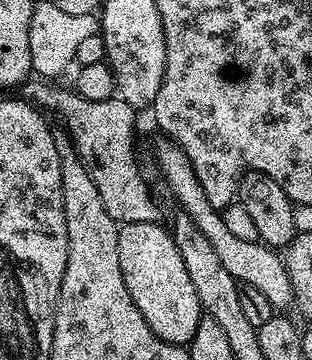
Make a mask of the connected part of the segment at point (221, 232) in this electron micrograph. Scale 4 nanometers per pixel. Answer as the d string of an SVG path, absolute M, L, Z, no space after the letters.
M161 139L157 145L157 169L161 172L161 177L165 180L167 188L173 192L173 197L178 201L180 212L186 213L203 235L207 235L207 243L215 247L223 267L231 271L231 275L241 285L256 287L260 293L267 298L267 303L273 305L274 310L285 311L294 304L293 288L291 279L285 270L285 263L282 254L278 250L270 249L268 245L260 240L248 241L239 239L232 231L227 231L227 223L223 223L221 213L211 207L207 200L207 195L203 192L203 187L199 187L199 179L195 179L195 171L191 171L191 163L187 155L174 141Z

